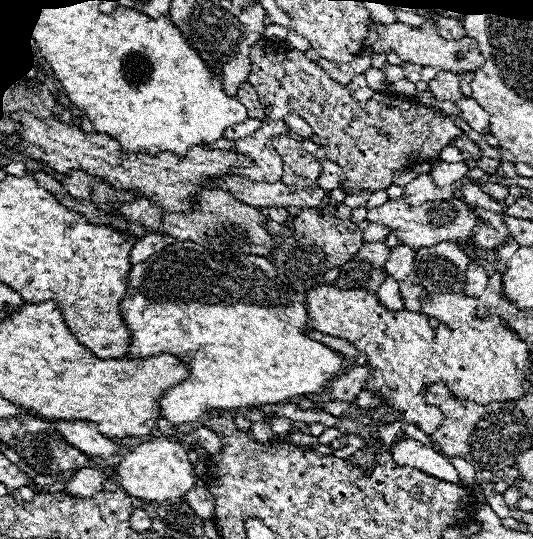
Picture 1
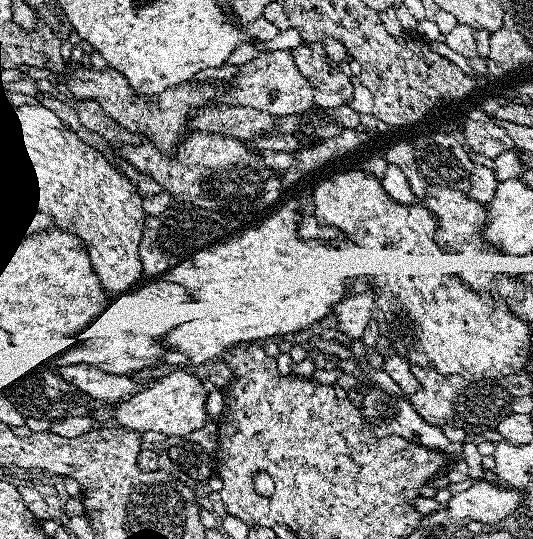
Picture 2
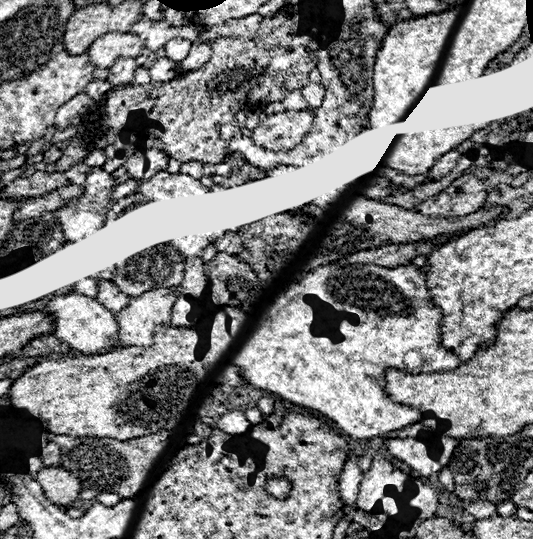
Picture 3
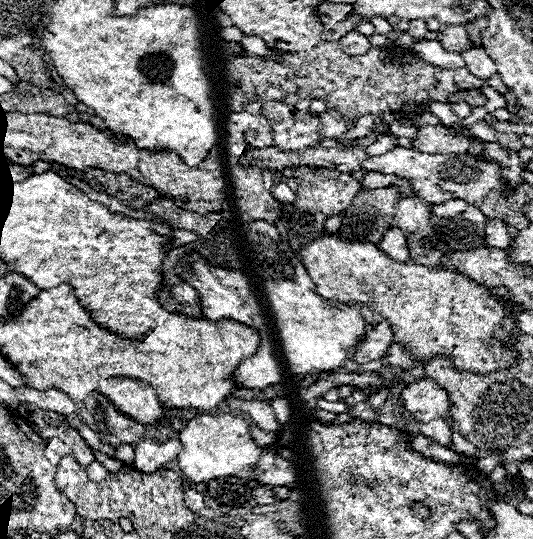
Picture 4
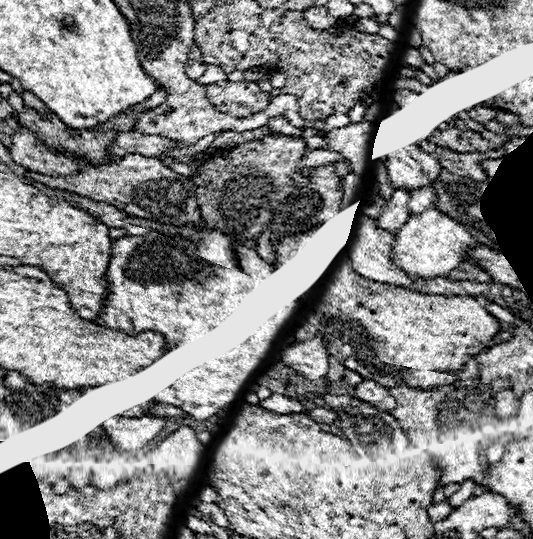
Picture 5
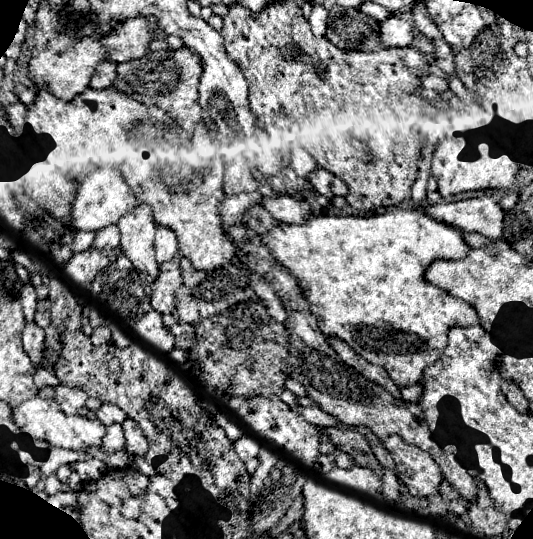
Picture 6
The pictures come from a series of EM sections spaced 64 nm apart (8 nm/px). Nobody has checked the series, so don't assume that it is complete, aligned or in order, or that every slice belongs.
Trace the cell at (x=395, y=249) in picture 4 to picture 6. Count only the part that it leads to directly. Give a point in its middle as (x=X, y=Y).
(x=166, y=245)

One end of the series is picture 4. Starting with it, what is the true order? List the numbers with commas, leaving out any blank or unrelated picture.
4, 1, 2, 5, 3, 6

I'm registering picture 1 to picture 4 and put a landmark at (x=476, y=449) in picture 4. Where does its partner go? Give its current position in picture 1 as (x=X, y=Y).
(x=472, y=465)

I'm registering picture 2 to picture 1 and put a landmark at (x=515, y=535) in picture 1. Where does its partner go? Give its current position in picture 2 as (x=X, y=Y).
(x=507, y=487)

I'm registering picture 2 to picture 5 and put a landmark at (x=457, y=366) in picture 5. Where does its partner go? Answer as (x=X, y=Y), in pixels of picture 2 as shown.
(x=501, y=382)

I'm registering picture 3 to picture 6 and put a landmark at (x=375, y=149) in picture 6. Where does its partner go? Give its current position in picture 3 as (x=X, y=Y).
(x=302, y=474)

